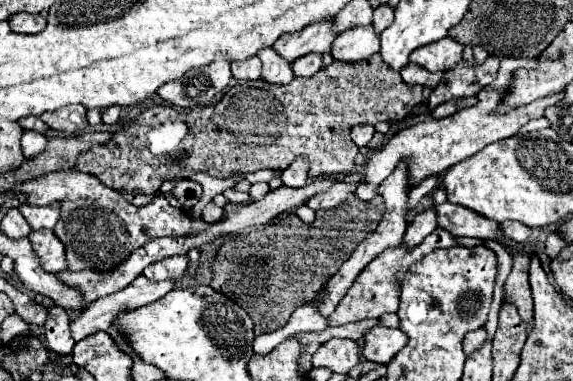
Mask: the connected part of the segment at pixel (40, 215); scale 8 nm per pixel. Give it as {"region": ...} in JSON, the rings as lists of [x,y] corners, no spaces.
{"region":[[[21,204],[19,210],[25,216],[25,220],[29,222],[31,230],[43,230],[43,228],[53,230],[57,220],[59,220],[59,204],[49,204],[49,206]]]}

